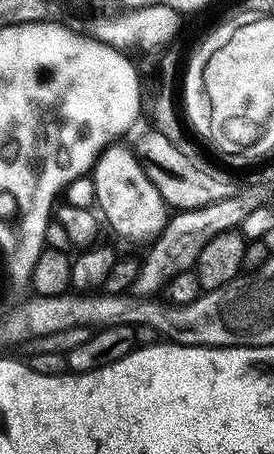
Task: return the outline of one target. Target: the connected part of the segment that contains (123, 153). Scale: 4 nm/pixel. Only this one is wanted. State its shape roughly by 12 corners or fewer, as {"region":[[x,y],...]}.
{"region":[[120,142],[90,173],[95,207],[122,239],[147,245],[170,207]]}

